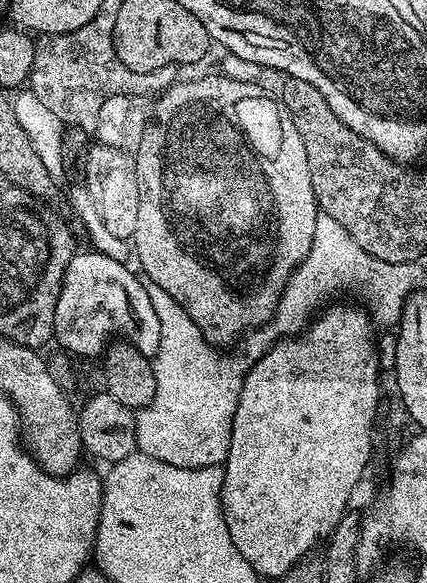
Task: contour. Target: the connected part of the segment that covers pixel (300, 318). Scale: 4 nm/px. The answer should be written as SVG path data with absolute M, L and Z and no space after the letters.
M318 216L311 247L290 276L273 317L267 324L245 334L246 346L242 353L247 358L217 353L214 350L217 348L202 336L201 329L186 310L176 304L174 296L151 284L152 307L156 319L160 319L160 347L152 358L155 395L146 408L137 410L134 418L137 448L149 457L178 467L203 469L208 465L222 465L230 446L230 428L238 396L251 364L259 361L275 341L297 334L311 320L310 309L317 310L329 293L336 292L341 285L358 287L362 273L366 273L366 253L360 243L356 243L336 219Z

